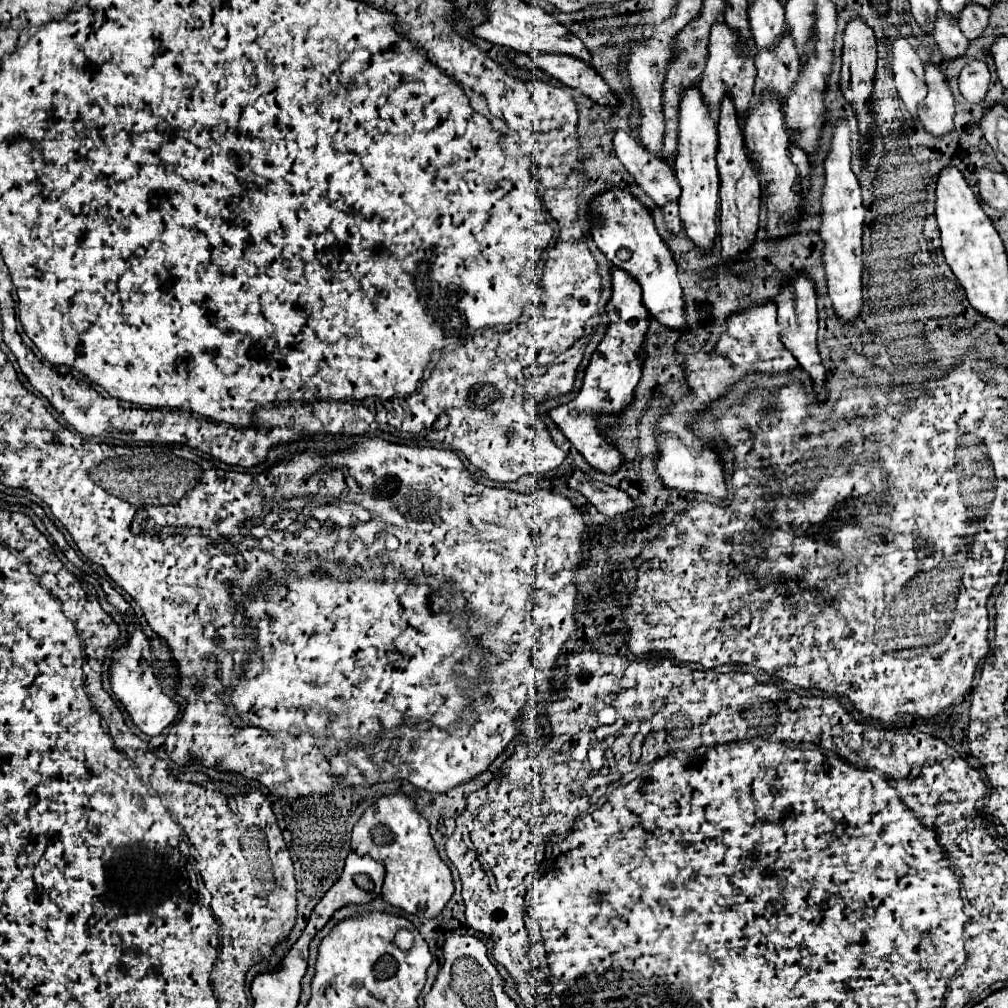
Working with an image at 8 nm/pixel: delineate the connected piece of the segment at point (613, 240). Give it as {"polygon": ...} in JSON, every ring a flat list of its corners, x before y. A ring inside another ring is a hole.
{"polygon":[[609,189,603,195,599,195,591,203,593,211,593,241,603,251,603,255,619,269,629,273,643,291,643,305,647,307,649,315,655,317,663,327,673,331,687,331,687,319,685,319,685,299,683,291,677,279,677,267,671,259,671,251,667,251,667,245,655,231,651,213,629,193,619,189],[621,247,631,249,631,259,621,261,617,259,617,251]]}

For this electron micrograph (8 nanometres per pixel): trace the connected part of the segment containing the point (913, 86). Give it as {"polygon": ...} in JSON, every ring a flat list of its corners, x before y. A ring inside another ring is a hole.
{"polygon":[[903,37,893,41,893,73,899,97,905,101,905,107,913,119,919,121,917,107,927,95,925,69,915,49]]}

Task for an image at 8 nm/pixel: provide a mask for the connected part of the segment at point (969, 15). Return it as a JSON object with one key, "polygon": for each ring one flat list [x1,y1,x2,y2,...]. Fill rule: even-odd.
{"polygon":[[969,3,959,17,959,27,965,33,969,41,975,41,983,35,983,31,989,25,989,11,985,7,979,7,975,3]]}

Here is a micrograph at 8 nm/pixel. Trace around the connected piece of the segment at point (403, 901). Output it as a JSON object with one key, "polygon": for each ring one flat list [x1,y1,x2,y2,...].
{"polygon":[[401,791,381,797,353,827,351,851,357,855,369,855,385,867,385,881,381,897,393,907,399,907,411,915,431,919,437,917,455,887,449,867,437,855,433,839,429,835,429,823,415,811,415,803]]}

